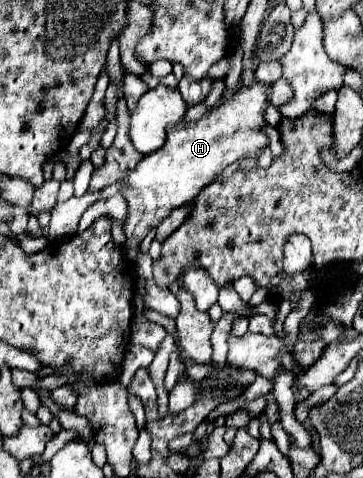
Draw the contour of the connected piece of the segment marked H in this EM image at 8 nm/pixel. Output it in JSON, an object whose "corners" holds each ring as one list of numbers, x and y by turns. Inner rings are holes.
{"corners":[[253,83,249,89,239,91,231,101,205,113,199,121,177,123,171,127,171,133,167,127,165,145,143,157,137,167,127,171,121,179,121,195,127,201,123,231,129,245,139,245,139,241,163,221,171,209,193,201,225,167,243,157,253,157,267,147,267,135,261,131,265,125,261,117,267,103,267,85]]}

